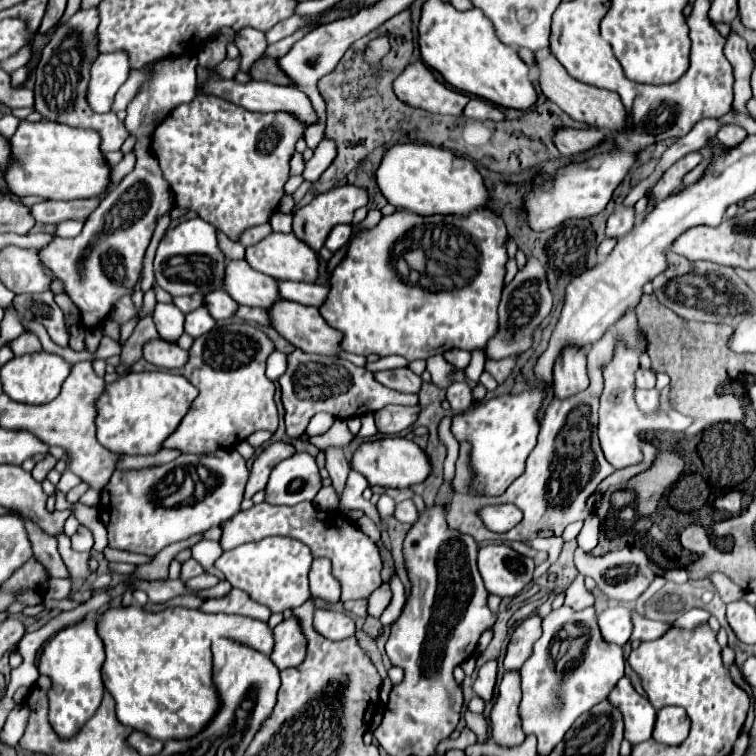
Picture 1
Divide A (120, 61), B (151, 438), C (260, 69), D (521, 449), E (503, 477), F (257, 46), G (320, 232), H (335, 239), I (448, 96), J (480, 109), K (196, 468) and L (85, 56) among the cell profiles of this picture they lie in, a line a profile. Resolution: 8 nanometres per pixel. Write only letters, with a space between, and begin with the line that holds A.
A
B
C
D E
F
G
H
I
J
K
L

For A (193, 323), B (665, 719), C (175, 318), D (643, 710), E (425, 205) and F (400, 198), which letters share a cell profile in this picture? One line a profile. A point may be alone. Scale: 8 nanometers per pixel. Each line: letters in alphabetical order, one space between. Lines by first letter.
A
B
C
D
E F

